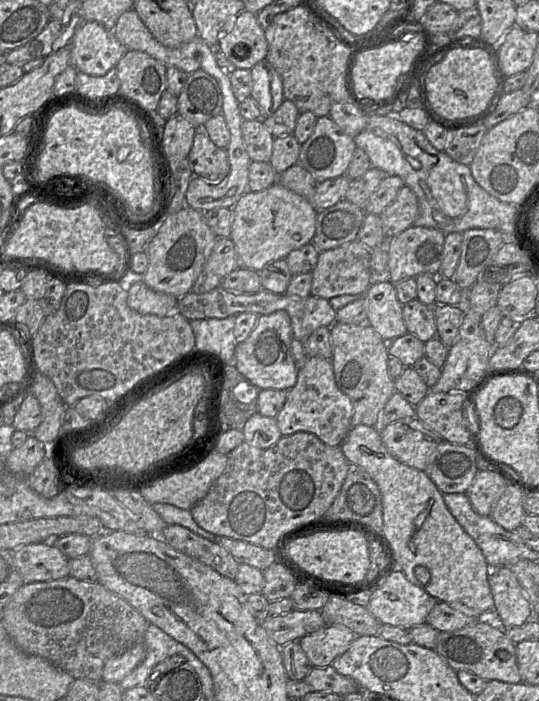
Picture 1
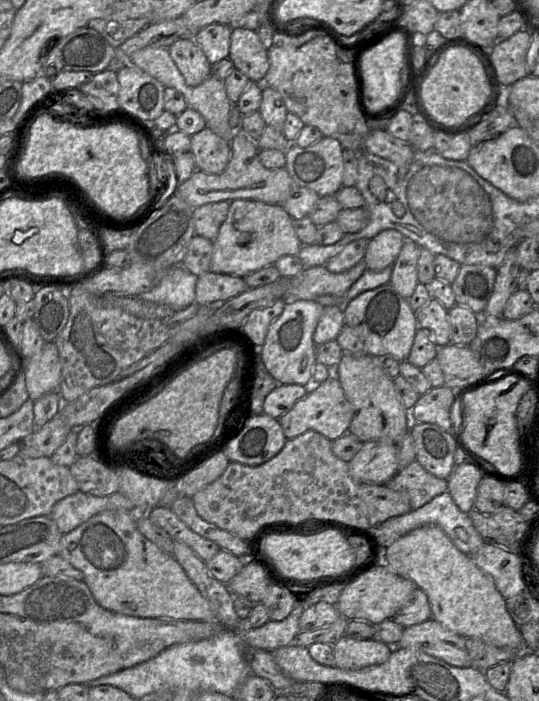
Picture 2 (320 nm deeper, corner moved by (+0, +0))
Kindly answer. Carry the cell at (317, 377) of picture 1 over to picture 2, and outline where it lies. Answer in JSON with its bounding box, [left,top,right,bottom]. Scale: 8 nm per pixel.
[278,367,352,441]

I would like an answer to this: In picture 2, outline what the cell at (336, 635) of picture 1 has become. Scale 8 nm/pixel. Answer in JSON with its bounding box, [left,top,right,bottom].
[333,635,392,670]

